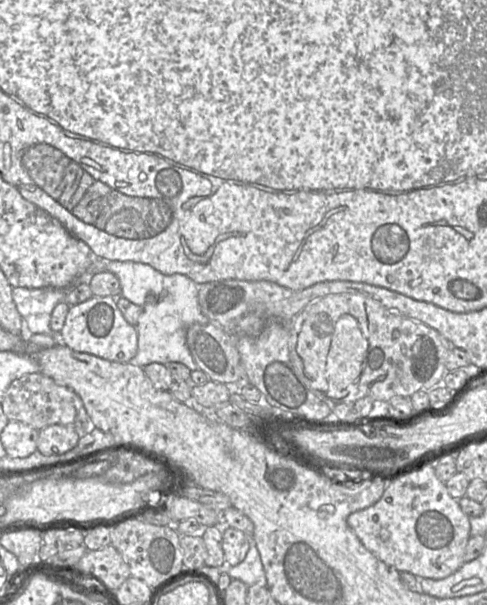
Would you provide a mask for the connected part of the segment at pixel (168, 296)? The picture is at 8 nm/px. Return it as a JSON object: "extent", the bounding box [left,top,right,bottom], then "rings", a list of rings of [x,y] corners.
{"extent":[88,259,209,371],"rings":[[[94,259],[88,269],[88,278],[100,271],[109,271],[117,276],[121,285],[120,295],[138,305],[141,309],[138,323],[138,351],[130,363],[144,368],[151,363],[163,365],[178,362],[191,371],[198,369],[186,343],[187,329],[195,324],[209,323],[200,309],[199,285],[183,274],[164,275],[149,264]]]}

